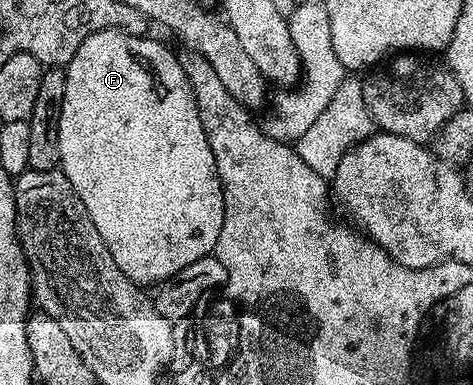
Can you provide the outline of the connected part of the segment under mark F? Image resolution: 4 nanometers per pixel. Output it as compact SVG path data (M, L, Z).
M119 28L88 34L88 38L80 42L80 50L76 50L70 63L65 65L66 89L60 110L60 170L68 182L72 182L72 190L76 190L80 202L84 202L88 218L92 218L96 230L100 230L100 238L104 238L104 246L108 246L116 266L120 266L127 278L139 286L161 285L162 281L170 280L180 270L184 270L184 266L192 266L192 262L211 255L218 247L220 226L224 226L222 183L216 170L216 158L212 158L212 146L208 146L208 138L200 122L200 110L196 106L192 86L184 74L181 59L177 55L174 57L160 41L150 39L149 35L133 36L121 32Z

